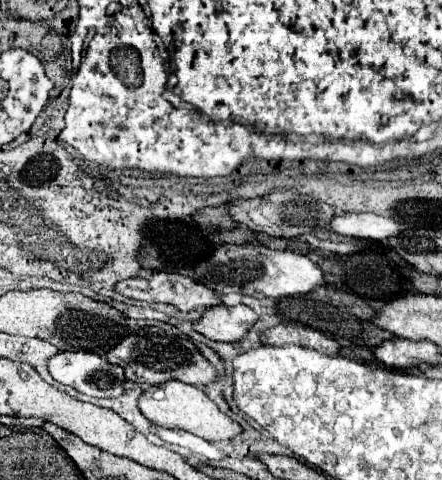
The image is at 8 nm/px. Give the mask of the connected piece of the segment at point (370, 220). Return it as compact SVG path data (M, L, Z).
M346 212L340 216L334 216L330 222L330 228L336 234L362 238L362 240L384 240L390 236L396 236L398 224L388 216L378 216L372 212Z

